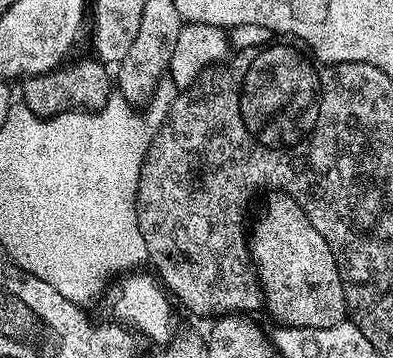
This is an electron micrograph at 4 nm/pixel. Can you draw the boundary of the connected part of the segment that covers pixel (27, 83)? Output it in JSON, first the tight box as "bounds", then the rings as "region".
{"bounds":[21,58,112,119],"region":[[[97,58],[78,59],[75,63],[55,67],[53,71],[43,75],[27,75],[21,80],[21,106],[41,119],[50,119],[53,115],[68,113],[69,111],[98,111],[105,107],[112,97],[112,75],[108,72],[107,64]]]}

